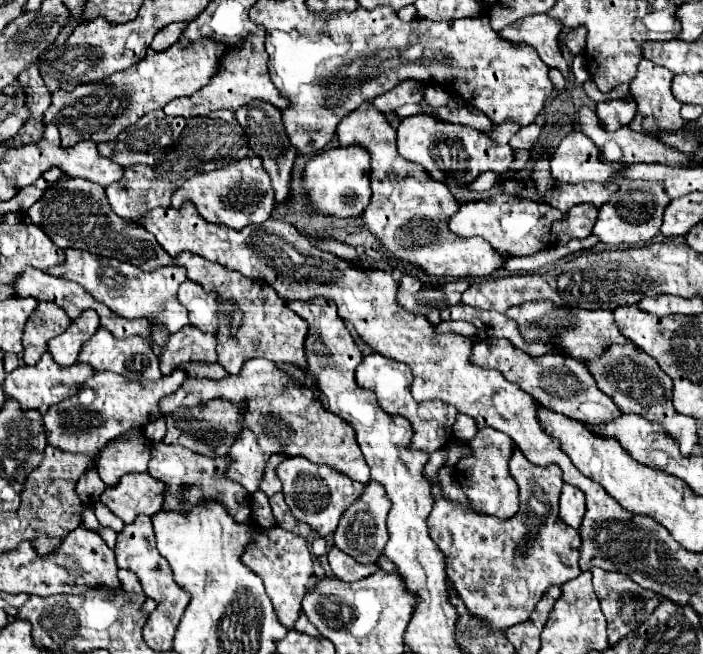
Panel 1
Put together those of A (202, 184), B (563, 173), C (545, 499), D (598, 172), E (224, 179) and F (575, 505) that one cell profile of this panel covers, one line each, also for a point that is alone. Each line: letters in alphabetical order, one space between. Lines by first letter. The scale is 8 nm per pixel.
A E
B D
C
F

